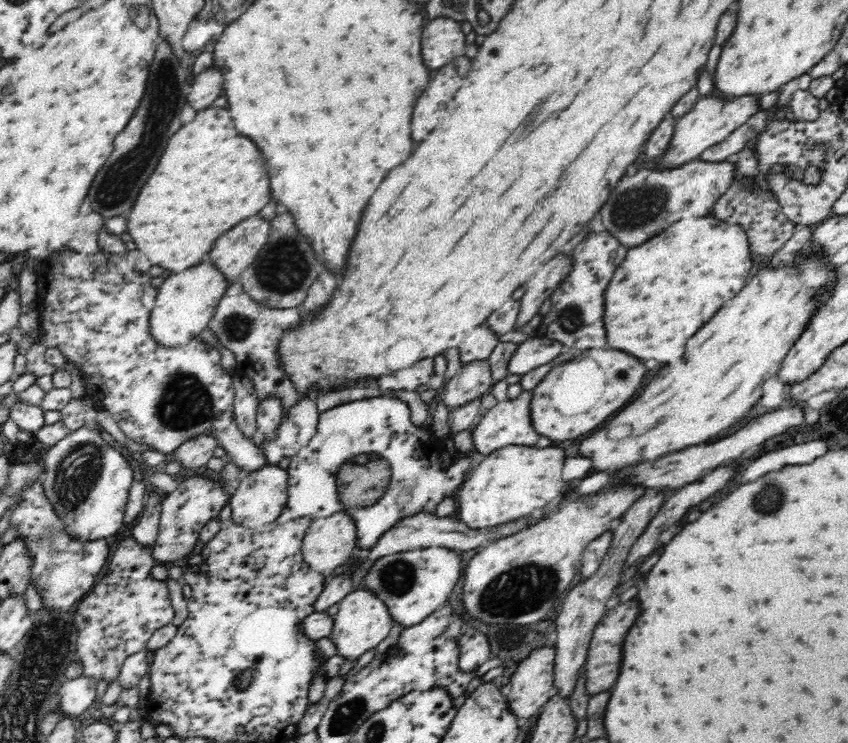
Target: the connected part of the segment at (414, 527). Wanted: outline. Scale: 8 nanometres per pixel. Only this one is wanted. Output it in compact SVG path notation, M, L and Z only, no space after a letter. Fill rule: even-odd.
M418 512L414 516L402 518L398 524L394 524L386 534L382 534L382 538L376 542L376 546L368 549L367 557L360 558L357 563L366 562L367 560L375 561L382 556L388 554L396 554L397 552L408 552L430 547L448 548L457 552L481 549L490 544L492 538L498 538L500 534L496 532L498 528L490 527L488 529L473 529L464 526L462 522L456 522L452 518L438 517L434 512Z

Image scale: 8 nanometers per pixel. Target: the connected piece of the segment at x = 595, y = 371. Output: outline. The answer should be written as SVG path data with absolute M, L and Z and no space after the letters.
M593 348L550 369L532 390L530 417L538 434L552 440L574 440L602 424L614 410L622 410L642 388L646 366L620 350Z

